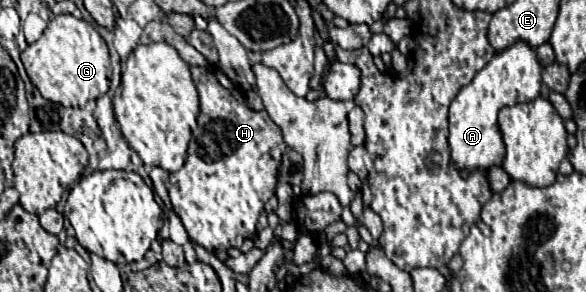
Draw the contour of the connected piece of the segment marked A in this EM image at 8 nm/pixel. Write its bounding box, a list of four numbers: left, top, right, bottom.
[450,41,542,177]

